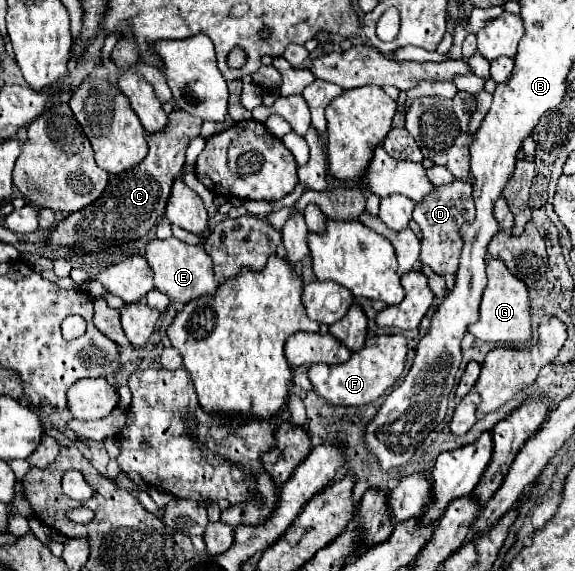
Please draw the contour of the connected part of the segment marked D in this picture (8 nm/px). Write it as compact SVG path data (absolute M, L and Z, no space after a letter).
M456 179L448 187L438 187L422 203L416 204L414 209L414 221L422 229L422 253L420 253L420 263L428 265L436 275L448 275L456 273L458 267L458 257L462 251L462 241L460 241L460 225L466 219L474 217L474 201L472 201L472 185L468 181Z

